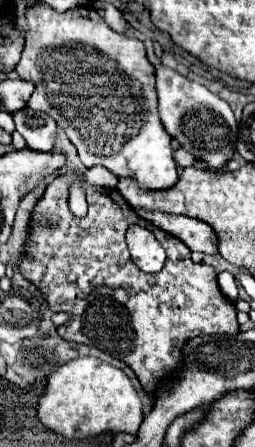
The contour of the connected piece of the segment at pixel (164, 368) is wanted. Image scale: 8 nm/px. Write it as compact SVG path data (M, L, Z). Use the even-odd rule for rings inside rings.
M68 172L56 176L52 184L46 188L44 196L40 198L32 214L30 250L18 266L24 278L40 286L52 310L72 314L72 320L68 324L58 326L58 334L64 340L96 346L100 350L106 350L114 358L120 358L136 372L144 390L148 394L154 394L158 380L180 364L180 348L188 338L202 334L228 334L228 326L236 326L236 306L222 294L216 270L212 266L194 264L190 258L190 248L182 240L170 236L162 228L156 228L148 220L142 220L126 204L120 192L108 192L108 188L86 184L84 192L88 200L88 214L84 218L76 218L68 208L68 192L70 184L80 180L80 172ZM130 224L144 224L164 246L168 258L164 270L160 270L158 274L142 272L130 258L124 240L124 234Z

